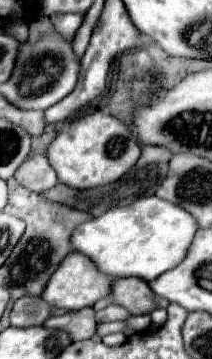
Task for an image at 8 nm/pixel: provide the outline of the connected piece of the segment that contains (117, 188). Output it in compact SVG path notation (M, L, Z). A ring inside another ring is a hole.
M147 145L143 147L141 151L141 157L139 161L133 165L133 169L123 175L119 181L111 183L111 185L105 185L105 187L97 187L97 189L85 189L85 191L79 191L79 189L69 189L67 185L61 185L57 183L53 189L47 189L47 191L41 191L39 195L47 201L55 201L55 203L61 203L61 205L67 205L71 209L79 209L79 211L85 211L85 213L91 213L93 217L99 217L101 213L105 213L107 209L113 209L117 205L127 205L139 197L145 197L145 195L155 195L155 191L159 189L159 185L163 183L165 175L167 175L167 163L173 155L163 149L163 147L153 147L153 145Z

